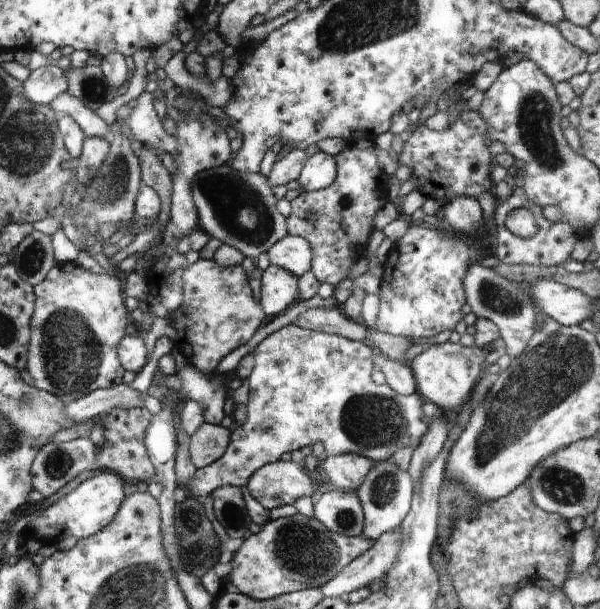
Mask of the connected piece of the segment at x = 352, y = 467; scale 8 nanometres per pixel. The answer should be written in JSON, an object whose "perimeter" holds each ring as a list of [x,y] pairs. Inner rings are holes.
{"perimeter":[[[340,454],[322,458],[321,467],[328,479],[340,491],[356,492],[374,465],[367,457],[358,454]]]}

